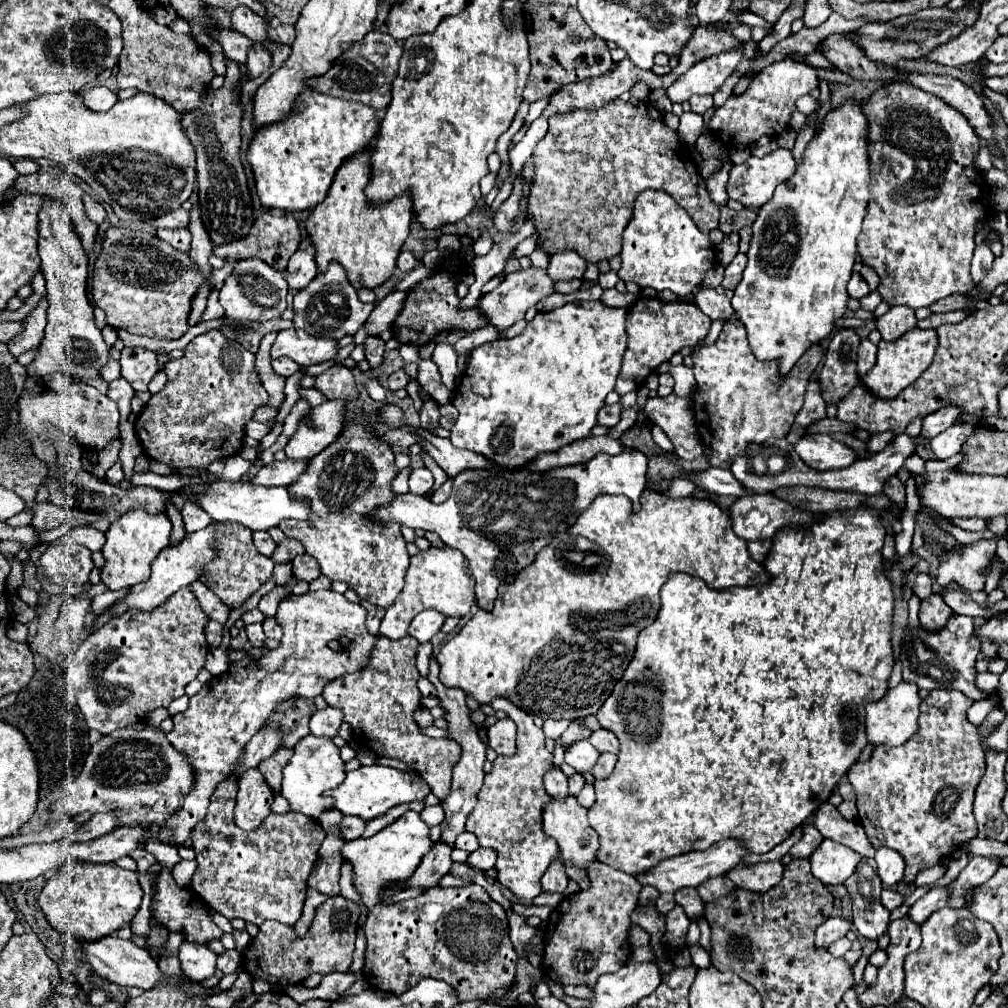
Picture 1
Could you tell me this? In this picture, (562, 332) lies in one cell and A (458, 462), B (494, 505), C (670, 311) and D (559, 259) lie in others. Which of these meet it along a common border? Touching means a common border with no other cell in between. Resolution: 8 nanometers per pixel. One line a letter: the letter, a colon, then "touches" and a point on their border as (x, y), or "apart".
A: touches (475, 452)
B: touches (512, 469)
C: touches (624, 350)
D: apart

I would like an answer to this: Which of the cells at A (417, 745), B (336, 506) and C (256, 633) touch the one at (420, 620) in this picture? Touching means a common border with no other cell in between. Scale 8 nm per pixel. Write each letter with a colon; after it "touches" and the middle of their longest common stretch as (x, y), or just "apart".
A: touches (414, 637)
B: apart
C: apart

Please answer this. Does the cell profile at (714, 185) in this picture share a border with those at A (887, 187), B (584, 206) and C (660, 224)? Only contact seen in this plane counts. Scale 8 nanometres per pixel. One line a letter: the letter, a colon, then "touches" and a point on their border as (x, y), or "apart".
A: apart
B: touches (708, 193)
C: apart

